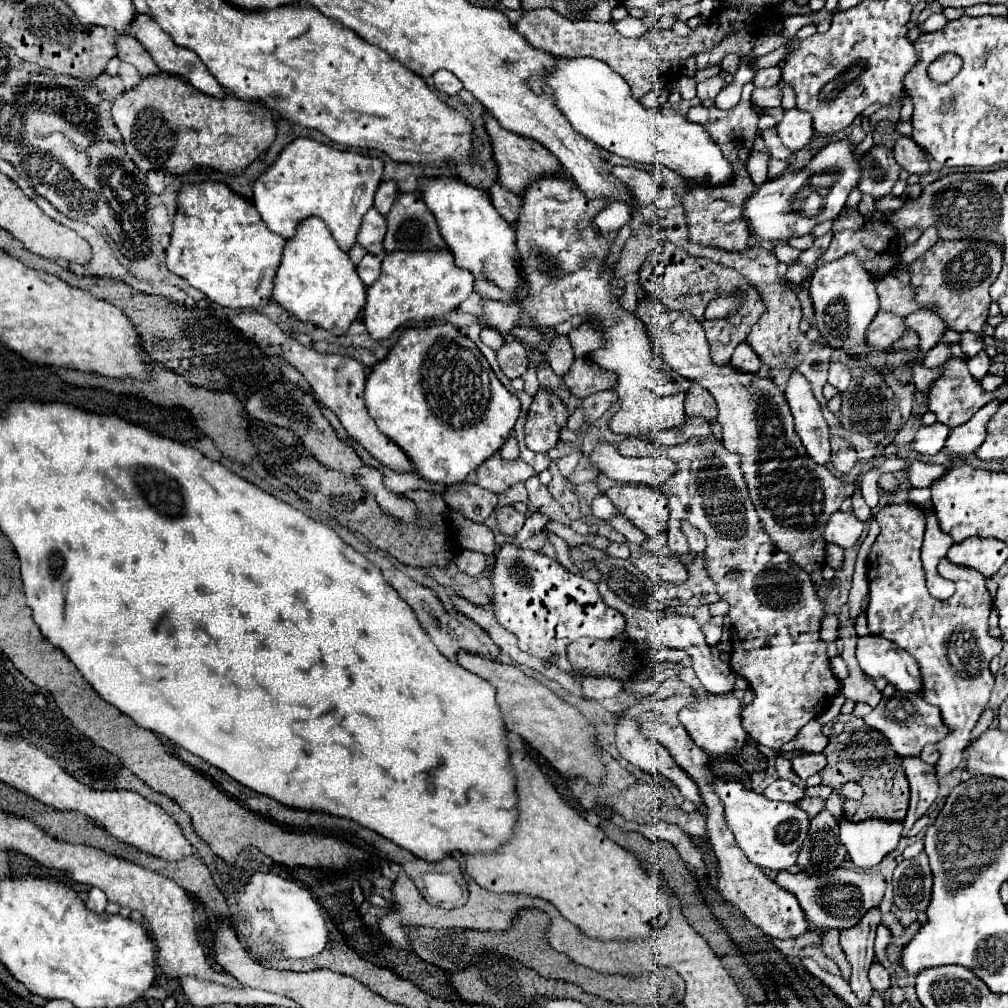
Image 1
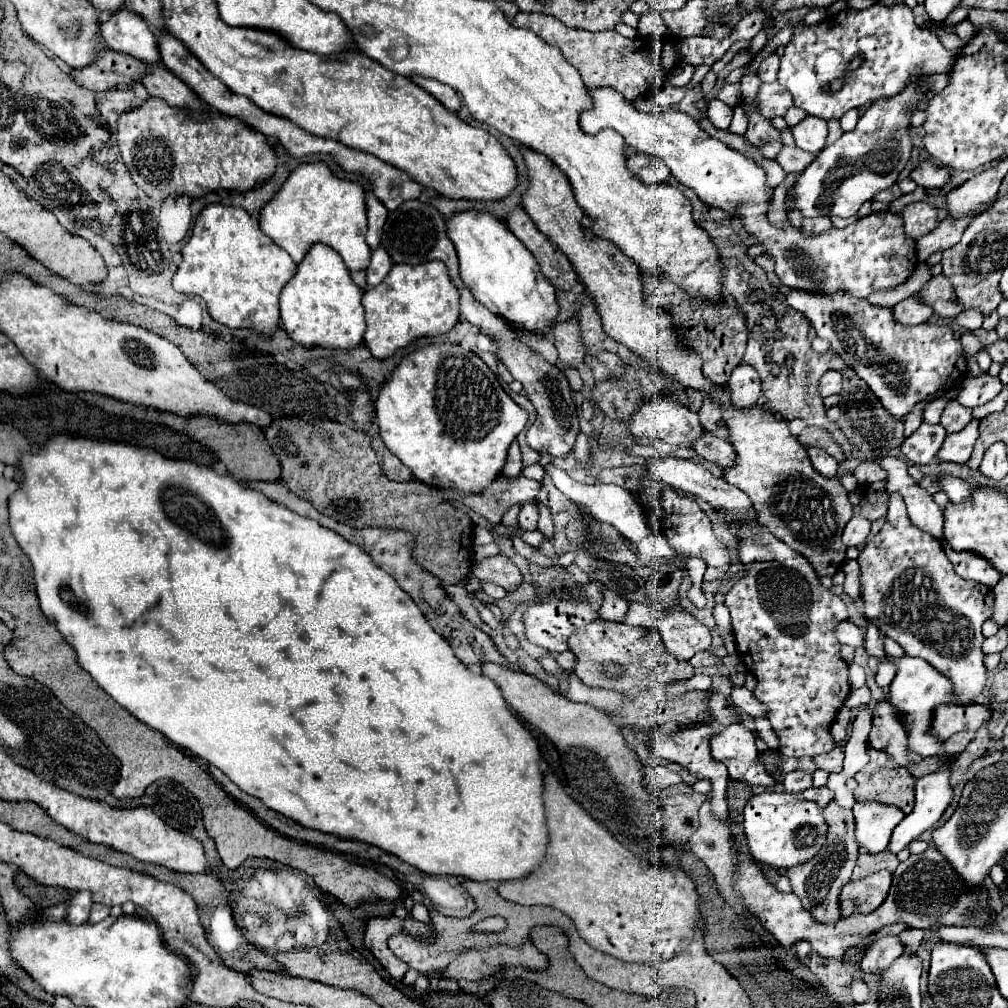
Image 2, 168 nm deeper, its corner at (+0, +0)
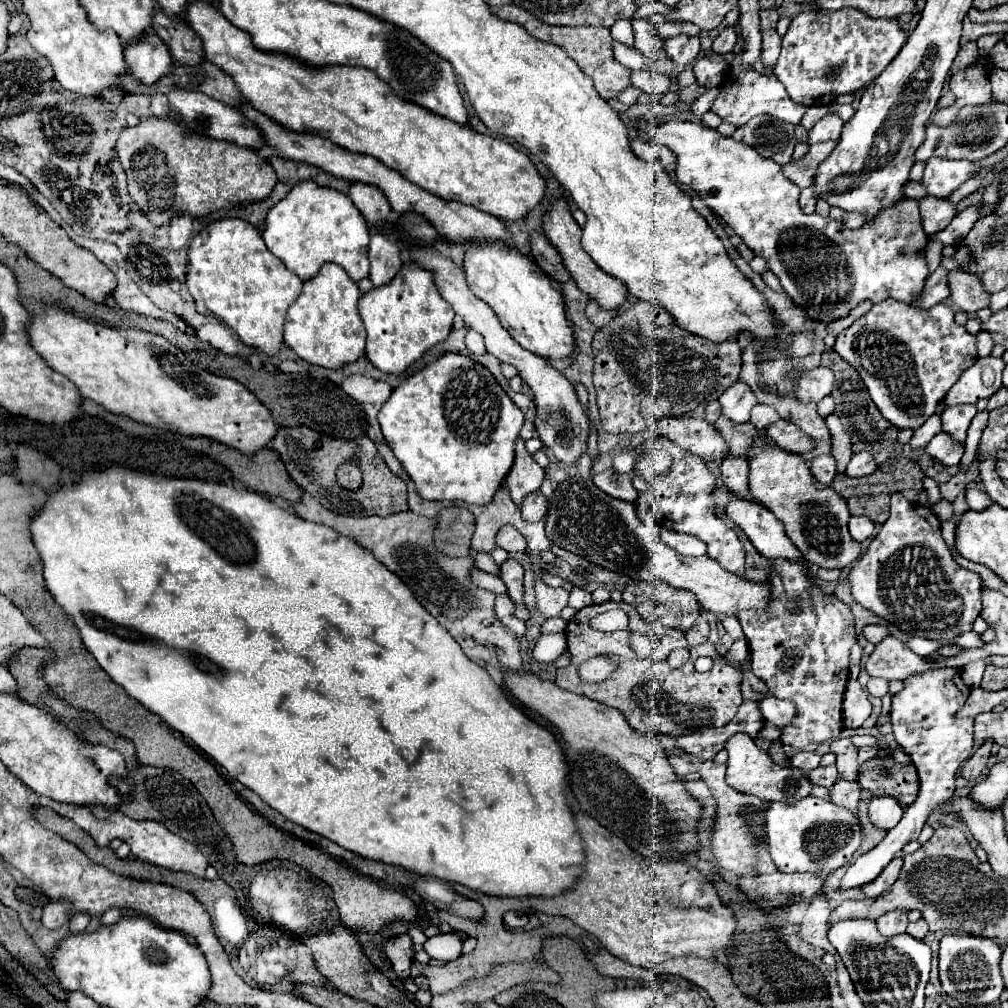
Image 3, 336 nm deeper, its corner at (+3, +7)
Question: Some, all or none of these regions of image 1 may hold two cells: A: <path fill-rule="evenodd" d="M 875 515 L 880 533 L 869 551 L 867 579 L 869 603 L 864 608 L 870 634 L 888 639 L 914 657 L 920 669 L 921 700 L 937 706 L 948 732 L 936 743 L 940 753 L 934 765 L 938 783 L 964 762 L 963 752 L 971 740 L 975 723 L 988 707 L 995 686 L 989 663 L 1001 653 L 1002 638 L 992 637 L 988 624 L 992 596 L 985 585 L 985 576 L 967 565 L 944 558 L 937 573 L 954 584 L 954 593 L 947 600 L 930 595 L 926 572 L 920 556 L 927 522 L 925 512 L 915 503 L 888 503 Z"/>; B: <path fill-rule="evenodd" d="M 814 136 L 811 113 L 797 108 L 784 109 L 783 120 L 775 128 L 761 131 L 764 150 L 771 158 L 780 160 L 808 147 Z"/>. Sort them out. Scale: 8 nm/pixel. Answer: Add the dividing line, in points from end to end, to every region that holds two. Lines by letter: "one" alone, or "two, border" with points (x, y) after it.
A: one
B: two, border (775, 128), (779, 139), (792, 151)

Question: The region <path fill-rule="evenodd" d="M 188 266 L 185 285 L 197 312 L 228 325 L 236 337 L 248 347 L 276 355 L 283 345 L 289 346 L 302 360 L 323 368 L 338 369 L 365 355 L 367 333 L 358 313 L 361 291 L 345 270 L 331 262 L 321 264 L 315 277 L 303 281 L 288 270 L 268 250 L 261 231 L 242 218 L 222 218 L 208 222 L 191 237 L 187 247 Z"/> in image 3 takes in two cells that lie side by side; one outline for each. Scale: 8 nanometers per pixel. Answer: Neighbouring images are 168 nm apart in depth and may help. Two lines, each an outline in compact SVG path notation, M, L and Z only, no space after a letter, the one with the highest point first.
M242 218L208 222L187 247L185 285L197 312L228 325L248 347L276 355L283 346L287 310L302 291L303 280L268 250L261 231Z
M331 262L321 264L315 277L303 281L302 291L290 304L283 325L283 345L289 346L302 360L323 368L338 369L365 355L367 333L358 313L361 291L345 270Z

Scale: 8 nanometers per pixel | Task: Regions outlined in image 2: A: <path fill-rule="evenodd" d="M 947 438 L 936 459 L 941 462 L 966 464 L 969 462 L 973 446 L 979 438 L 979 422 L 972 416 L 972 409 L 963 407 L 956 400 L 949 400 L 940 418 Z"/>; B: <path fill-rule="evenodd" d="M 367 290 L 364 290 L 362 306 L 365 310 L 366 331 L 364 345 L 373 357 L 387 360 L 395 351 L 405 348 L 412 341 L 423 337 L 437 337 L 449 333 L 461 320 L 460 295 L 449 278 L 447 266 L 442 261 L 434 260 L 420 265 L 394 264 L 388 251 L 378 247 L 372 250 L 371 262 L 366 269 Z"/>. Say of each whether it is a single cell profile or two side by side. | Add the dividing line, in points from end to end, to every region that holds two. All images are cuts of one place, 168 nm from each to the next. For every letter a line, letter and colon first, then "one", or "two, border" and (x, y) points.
A: two, border (973, 417), (962, 429), (947, 434)
B: two, border (394, 264), (380, 282), (368, 288)

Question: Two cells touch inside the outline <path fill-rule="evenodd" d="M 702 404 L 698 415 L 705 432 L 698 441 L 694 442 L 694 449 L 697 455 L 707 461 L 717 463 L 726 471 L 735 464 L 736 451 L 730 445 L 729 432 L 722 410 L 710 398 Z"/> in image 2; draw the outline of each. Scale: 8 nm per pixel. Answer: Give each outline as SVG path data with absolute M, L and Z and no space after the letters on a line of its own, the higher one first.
M708 398L703 405L700 405L698 412L701 424L705 428L705 432L719 437L719 439L729 440L729 432L727 424L724 420L722 410L715 401Z
M703 432L703 436L694 442L694 449L700 457L707 461L717 463L724 471L735 464L736 451L730 445L730 440L719 439L708 432Z

